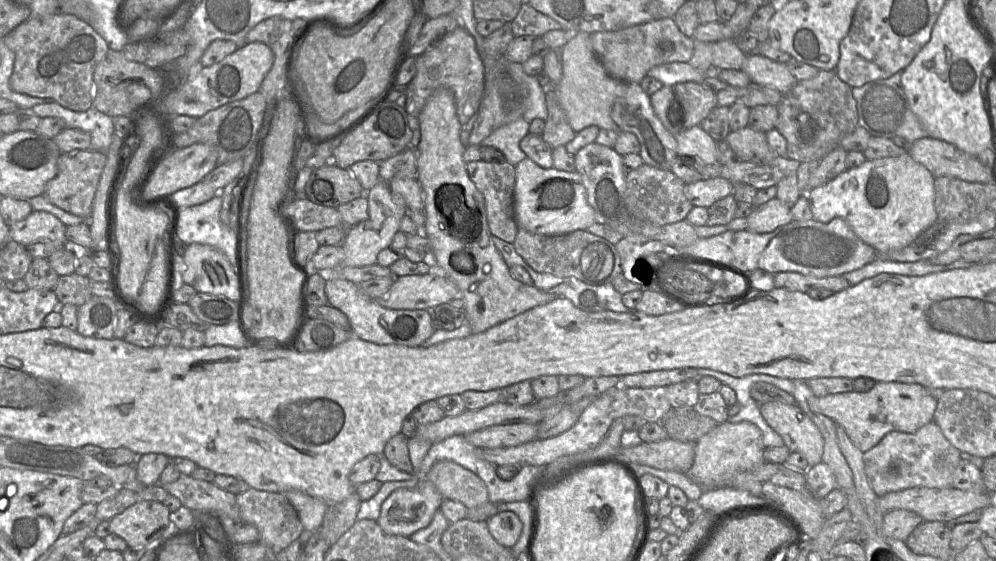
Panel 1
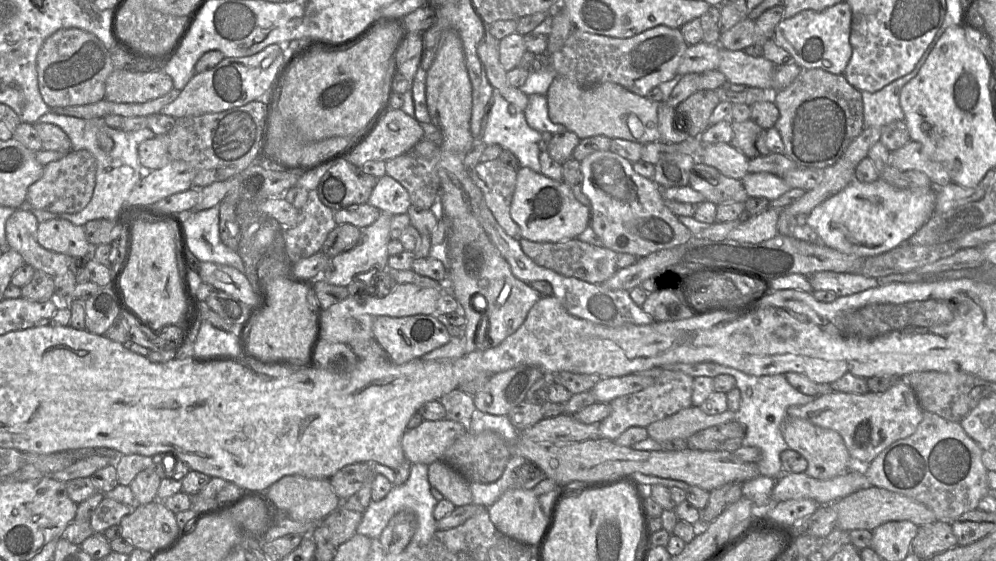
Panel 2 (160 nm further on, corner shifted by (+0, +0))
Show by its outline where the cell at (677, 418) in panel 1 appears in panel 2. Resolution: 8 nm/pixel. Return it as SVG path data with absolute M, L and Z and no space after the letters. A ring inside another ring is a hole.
M734 420L700 430L686 442L693 450L733 452L743 445L745 434L745 427Z

